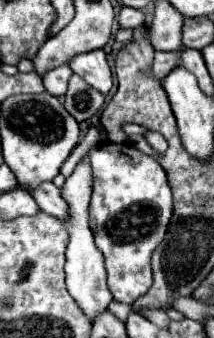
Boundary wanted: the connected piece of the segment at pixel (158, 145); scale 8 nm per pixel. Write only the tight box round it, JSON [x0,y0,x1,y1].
[144,131,168,153]

